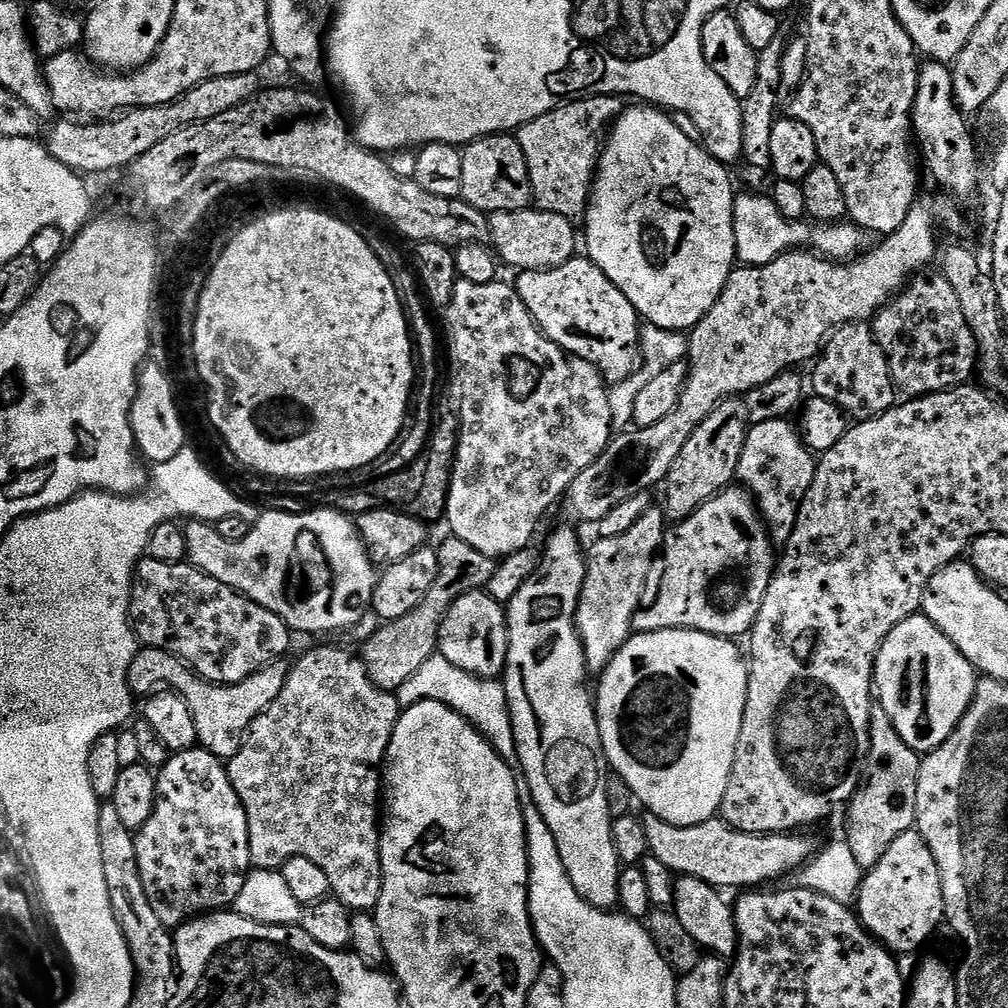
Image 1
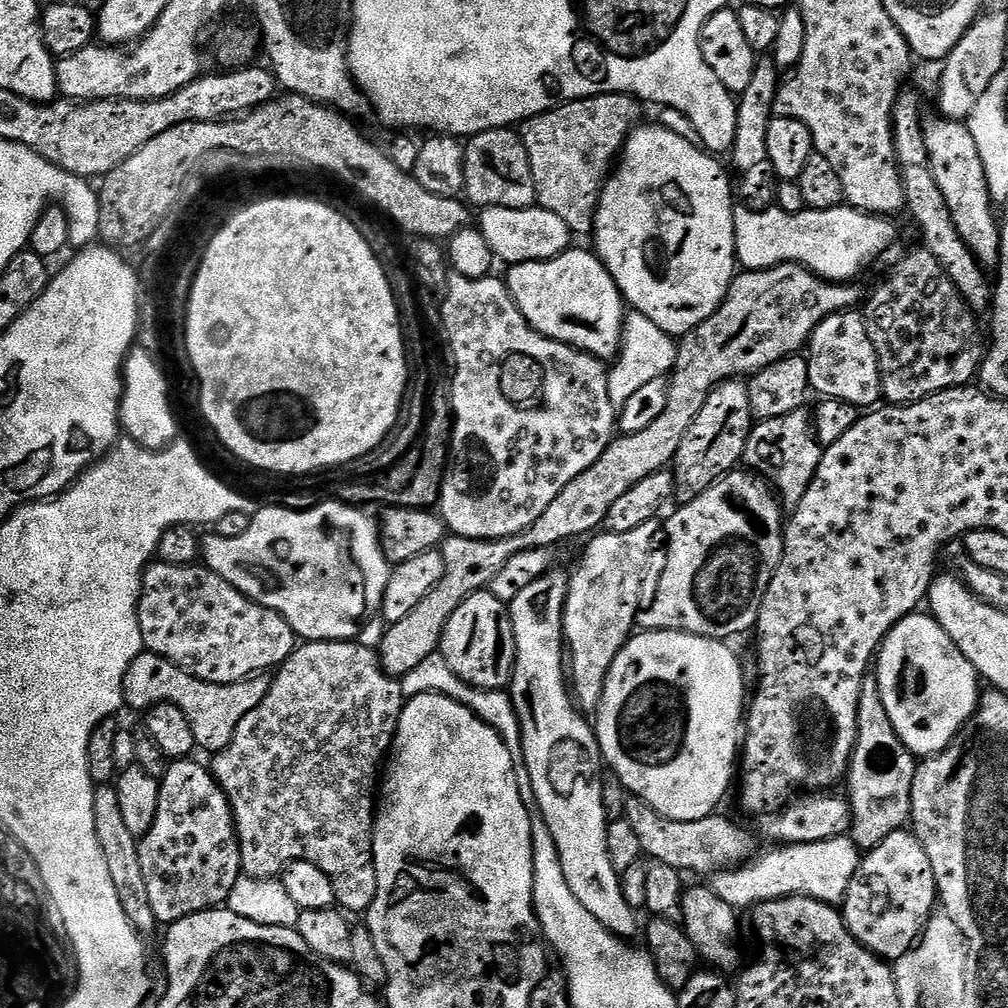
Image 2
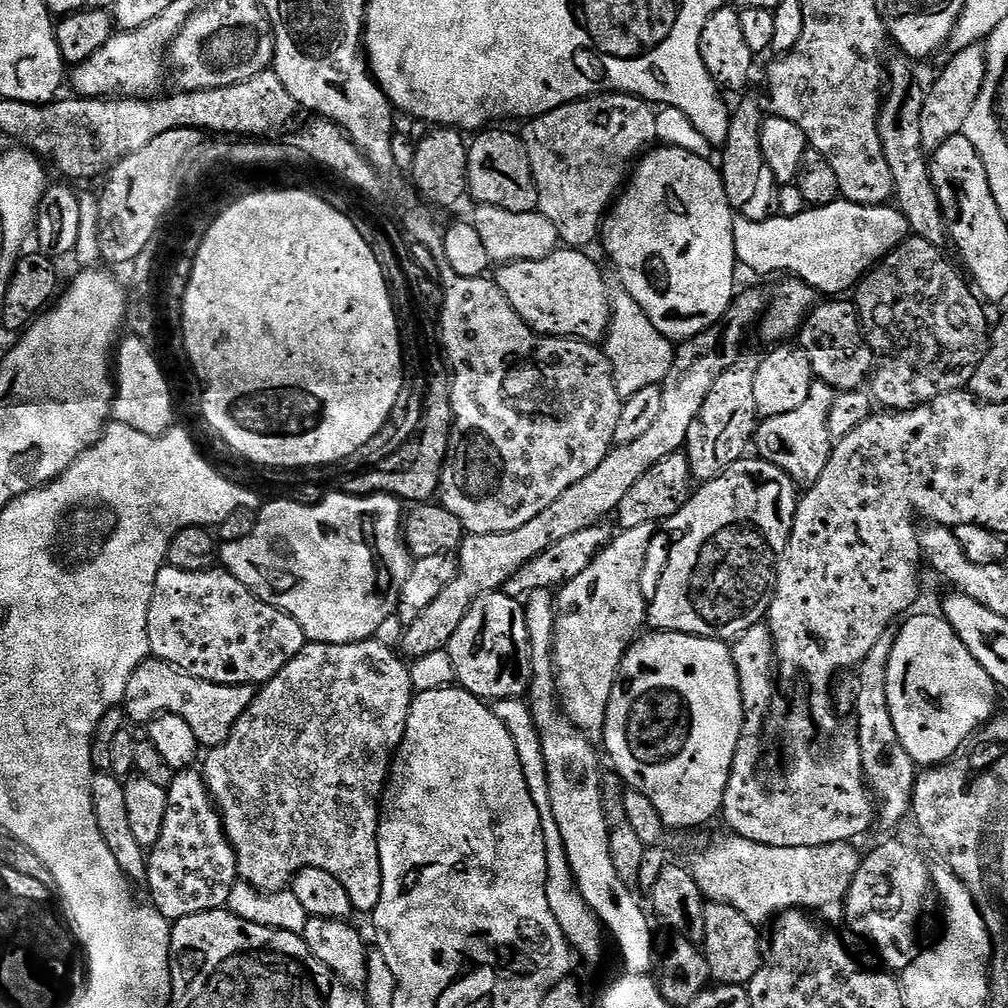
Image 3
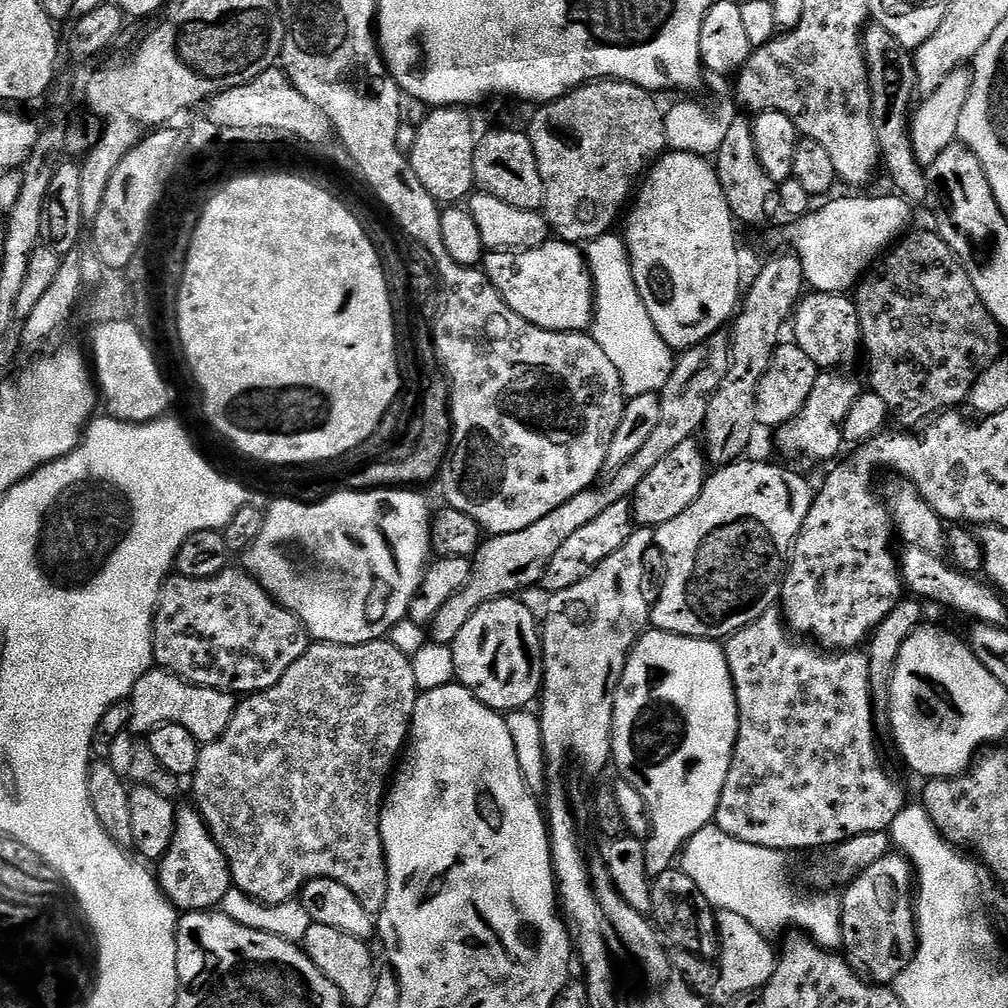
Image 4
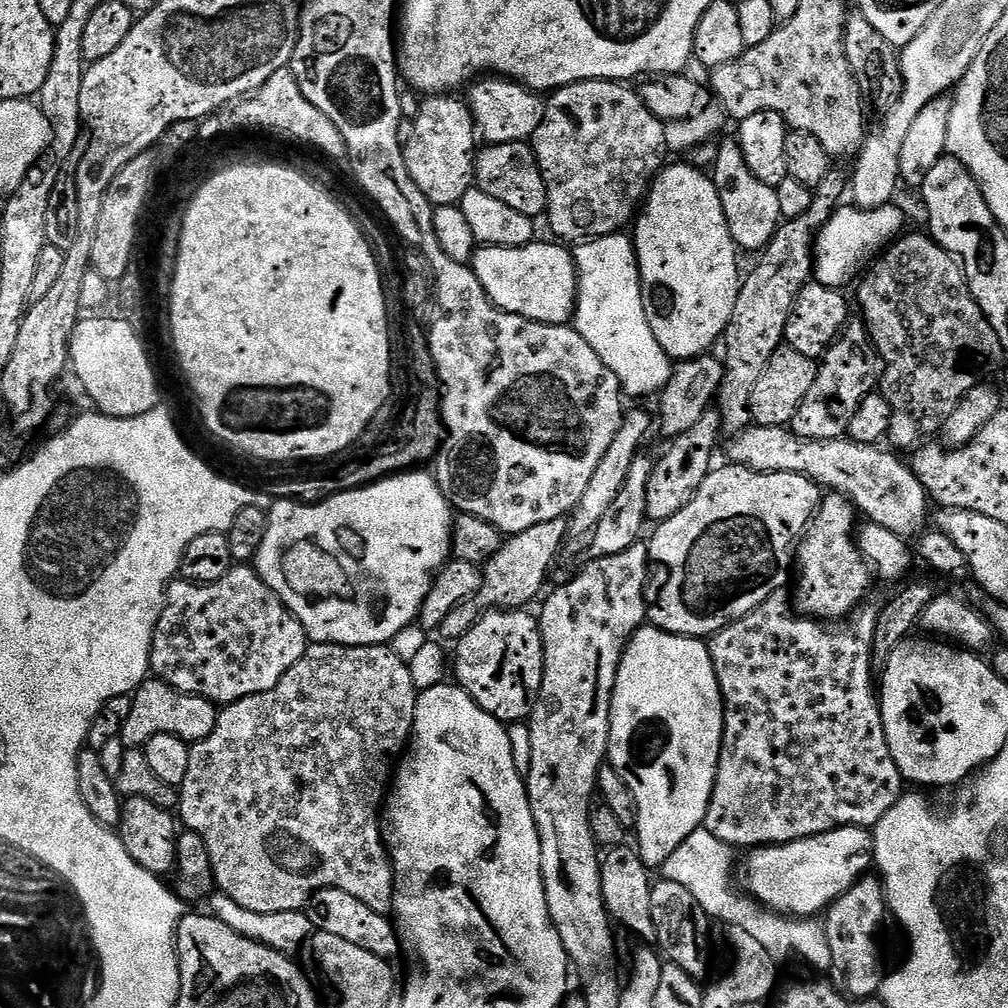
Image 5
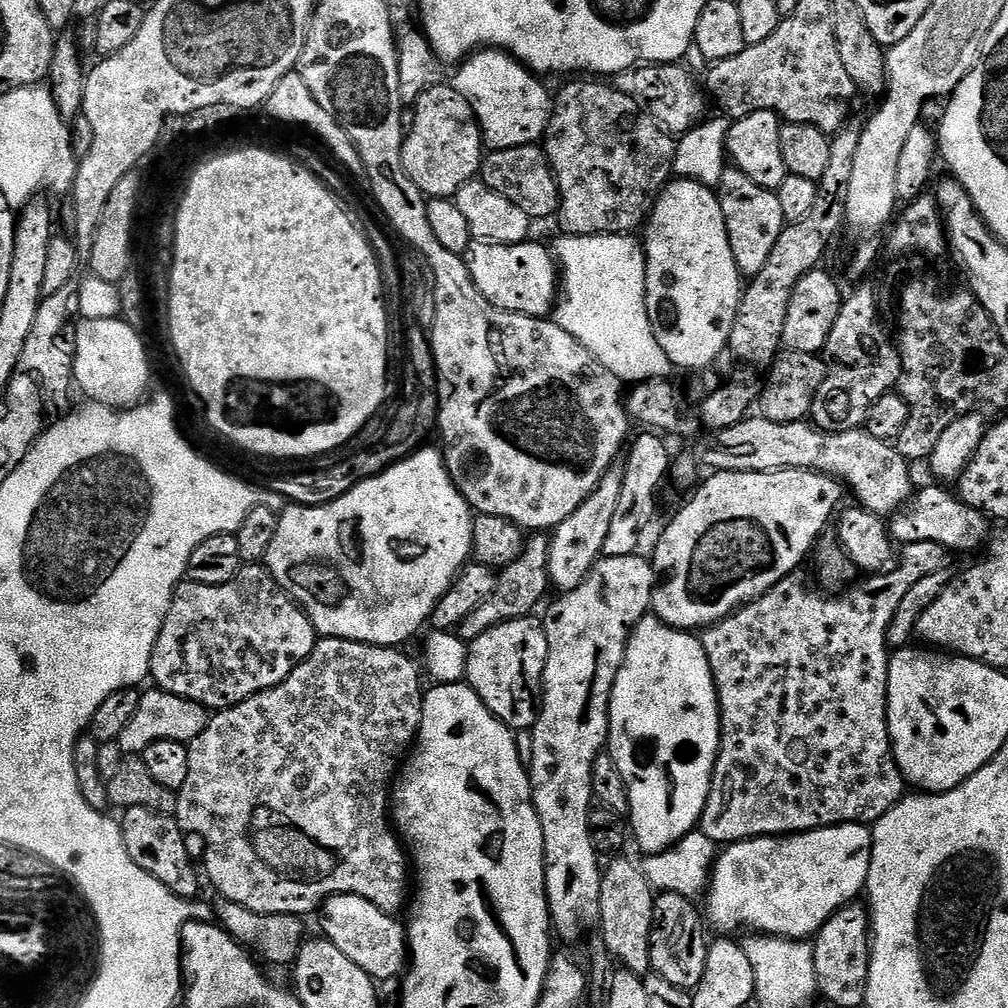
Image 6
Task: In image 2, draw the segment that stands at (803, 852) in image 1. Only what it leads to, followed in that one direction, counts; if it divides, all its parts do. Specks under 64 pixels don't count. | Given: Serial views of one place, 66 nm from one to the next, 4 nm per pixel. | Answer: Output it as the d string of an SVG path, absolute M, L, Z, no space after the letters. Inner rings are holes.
M632 798L627 801L623 819L630 822L630 826L634 829L634 835L638 837L640 851L649 861L674 866L682 874L697 872L698 875L708 878L717 872L726 872L749 863L758 852L755 838L746 829L739 828L734 821L727 820L726 817L720 815L713 814L694 822L678 822L658 814L658 810L654 810L644 801Z

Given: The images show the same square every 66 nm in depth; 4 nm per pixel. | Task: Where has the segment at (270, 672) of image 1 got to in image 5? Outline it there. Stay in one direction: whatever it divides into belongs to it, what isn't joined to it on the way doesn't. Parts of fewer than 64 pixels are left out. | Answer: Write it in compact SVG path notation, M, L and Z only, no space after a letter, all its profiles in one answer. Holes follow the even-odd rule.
M149 678L131 693L130 714L124 719L119 739L125 748L144 745L154 734L175 734L178 738L195 742L206 738L216 728L217 705L189 692L179 692L174 686L159 678Z

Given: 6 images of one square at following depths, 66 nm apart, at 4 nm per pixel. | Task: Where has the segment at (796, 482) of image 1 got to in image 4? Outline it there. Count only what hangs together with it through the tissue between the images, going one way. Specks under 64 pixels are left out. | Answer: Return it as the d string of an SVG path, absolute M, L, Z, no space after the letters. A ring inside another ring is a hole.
M836 370L821 371L814 382L814 390L810 390L810 398L806 398L806 406L802 406L800 413L791 422L775 429L776 444L782 451L801 452L816 460L837 459L835 456L842 449L844 415L862 391L861 385L856 385L850 377L839 376L840 374Z

